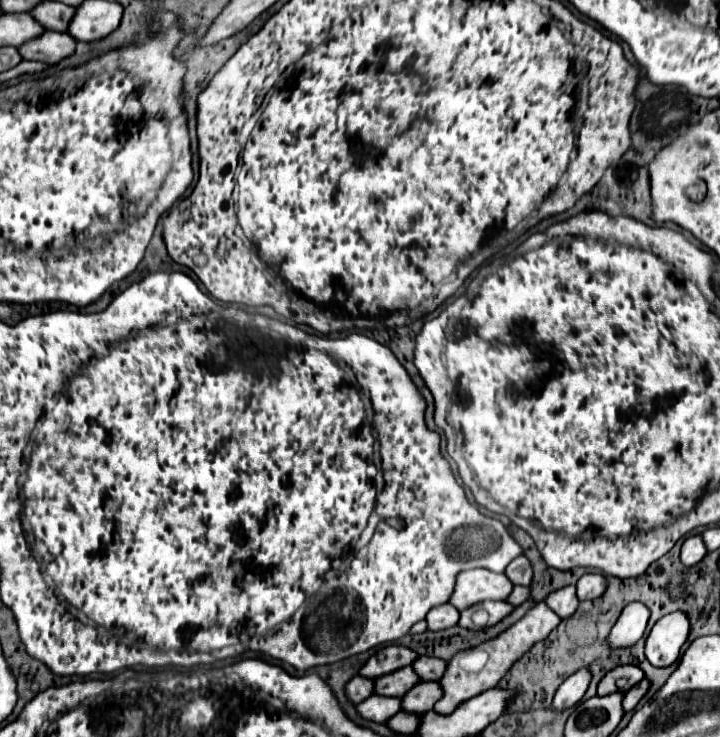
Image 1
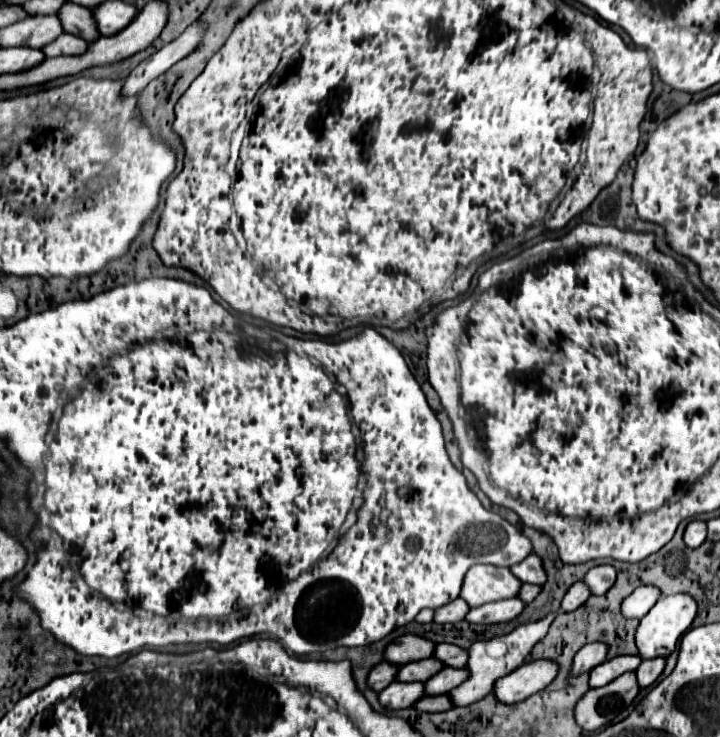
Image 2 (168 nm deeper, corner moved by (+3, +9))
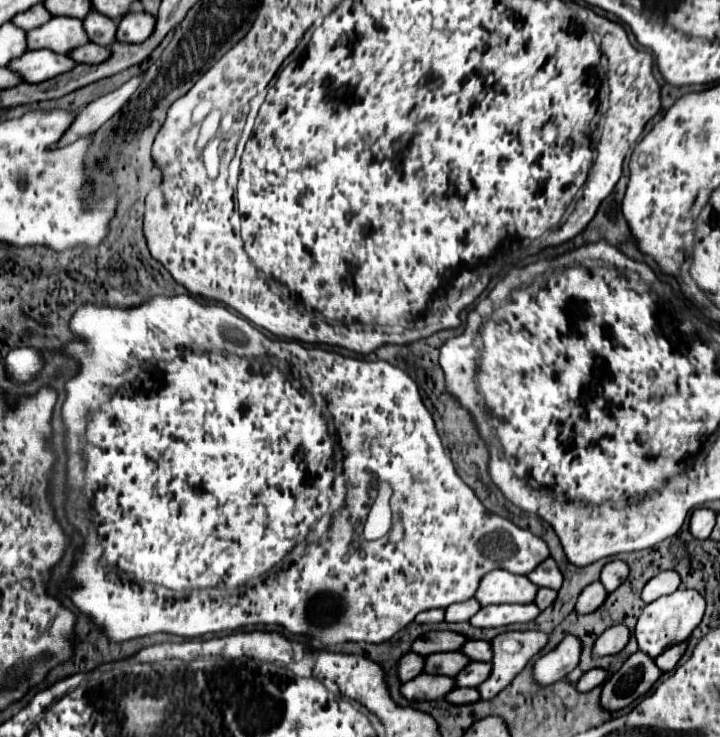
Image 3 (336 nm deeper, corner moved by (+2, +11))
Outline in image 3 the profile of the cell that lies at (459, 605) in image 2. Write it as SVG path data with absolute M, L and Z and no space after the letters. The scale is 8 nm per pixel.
M467 599L465 603L453 603L445 609L445 621L457 623L457 621L469 621L473 613L481 609L481 603L477 599Z

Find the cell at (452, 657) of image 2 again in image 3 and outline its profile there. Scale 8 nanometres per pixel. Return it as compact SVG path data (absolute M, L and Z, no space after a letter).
M467 641L461 651L473 661L491 661L489 641Z

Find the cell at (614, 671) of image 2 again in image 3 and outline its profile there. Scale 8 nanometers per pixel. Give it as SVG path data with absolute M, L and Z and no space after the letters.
M591 669L591 671L587 671L587 673L577 681L575 689L581 691L581 693L585 693L585 691L591 691L591 689L595 689L597 685L601 685L605 679L607 679L607 671L605 671L605 669Z

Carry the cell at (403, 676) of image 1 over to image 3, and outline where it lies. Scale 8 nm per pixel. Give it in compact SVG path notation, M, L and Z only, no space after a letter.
M453 651L453 653L433 653L429 657L425 657L425 673L433 673L433 675L449 675L455 677L461 669L465 669L465 665L469 665L469 657L465 657L465 653L461 651Z

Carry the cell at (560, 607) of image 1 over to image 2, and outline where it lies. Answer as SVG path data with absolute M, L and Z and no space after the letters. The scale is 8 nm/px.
M582 581L574 583L574 585L566 591L566 595L564 595L564 599L562 599L562 611L574 611L574 609L578 609L582 603L586 603L588 597L590 597L588 587L586 587Z

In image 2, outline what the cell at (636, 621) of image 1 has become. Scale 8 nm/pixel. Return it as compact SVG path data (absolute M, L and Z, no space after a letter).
M650 585L638 587L632 595L628 595L622 601L622 615L626 619L642 619L644 613L650 611L650 607L660 599L660 591Z

